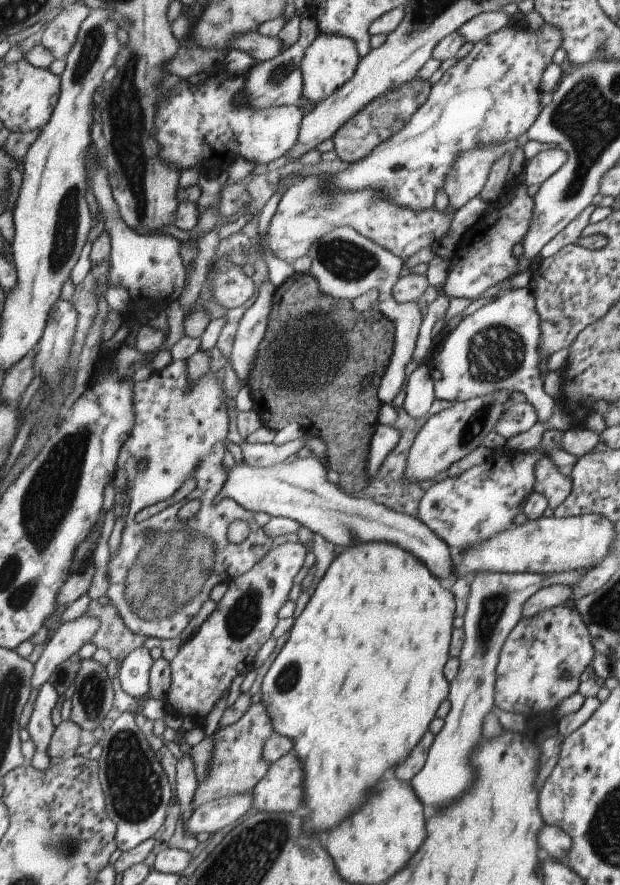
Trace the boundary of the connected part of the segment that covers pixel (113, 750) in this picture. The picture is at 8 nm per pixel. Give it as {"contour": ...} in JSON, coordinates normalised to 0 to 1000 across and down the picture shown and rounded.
{"contour":[[[200,805],[181,818],[177,825],[168,827],[161,842],[165,852],[156,859],[160,881],[169,901],[171,918],[177,927],[187,931],[185,954],[197,963],[216,960],[252,945],[265,931],[268,913],[279,906],[281,895],[261,863],[239,842],[229,826],[219,820],[216,805]]]}

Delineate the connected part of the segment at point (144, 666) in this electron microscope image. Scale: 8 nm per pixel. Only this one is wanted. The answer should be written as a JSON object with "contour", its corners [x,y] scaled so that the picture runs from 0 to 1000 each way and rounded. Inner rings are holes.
{"contour":[[[235,730],[213,734],[194,750],[190,768],[203,784],[226,790],[242,781],[240,762],[247,745]]]}

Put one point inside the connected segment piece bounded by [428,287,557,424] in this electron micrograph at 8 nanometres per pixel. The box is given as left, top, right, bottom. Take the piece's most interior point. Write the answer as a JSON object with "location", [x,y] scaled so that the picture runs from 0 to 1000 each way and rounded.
{"location":[803,392]}

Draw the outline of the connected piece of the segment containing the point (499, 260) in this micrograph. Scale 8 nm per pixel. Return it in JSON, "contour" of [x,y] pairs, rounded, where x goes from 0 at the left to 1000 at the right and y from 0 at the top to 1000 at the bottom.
{"contour":[[[835,199],[823,207],[818,206],[810,221],[816,217],[827,219],[823,221],[823,228],[815,234],[790,234],[782,244],[748,264],[745,273],[739,276],[724,301],[721,320],[715,325],[716,332],[726,338],[771,339],[787,325],[819,315],[832,305],[835,292],[826,287],[826,280],[834,275],[842,275],[842,269],[855,253],[861,227],[850,220],[842,199]]]}

